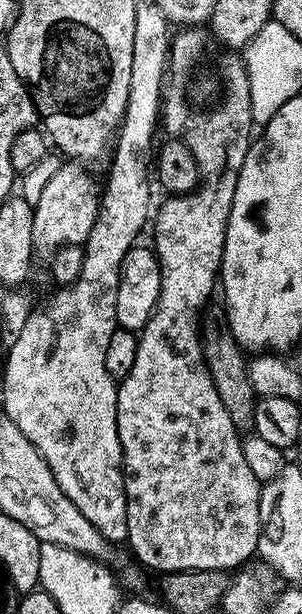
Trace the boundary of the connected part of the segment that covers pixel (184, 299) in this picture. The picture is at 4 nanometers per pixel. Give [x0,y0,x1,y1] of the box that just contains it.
[117,25,263,573]

